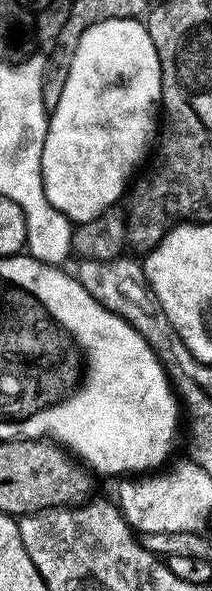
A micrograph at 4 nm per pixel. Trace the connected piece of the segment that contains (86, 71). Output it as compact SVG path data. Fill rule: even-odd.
M111 18L86 28L86 32L82 32L82 40L78 40L78 48L74 52L74 60L70 64L70 76L66 76L66 88L62 88L62 100L58 100L58 108L54 108L50 112L48 131L44 137L40 171L42 172L44 191L48 197L48 202L54 204L54 208L58 208L69 220L76 224L94 220L94 216L98 216L104 210L113 209L119 198L121 201L130 179L137 173L136 165L140 161L143 163L149 157L150 147L158 134L158 107L161 102L160 61L158 60L158 52L154 48L154 40L150 40L147 25L143 21L134 18Z

